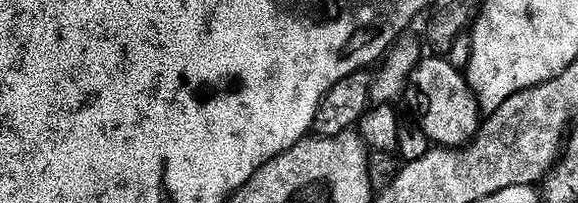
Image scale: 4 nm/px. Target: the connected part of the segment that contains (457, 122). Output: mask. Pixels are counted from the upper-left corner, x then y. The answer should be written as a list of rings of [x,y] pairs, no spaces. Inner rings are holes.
[[[445,56],[422,57],[409,78],[408,97],[413,97],[416,125],[437,148],[465,148],[482,132],[483,111],[480,101],[469,86],[469,79],[452,66]]]

